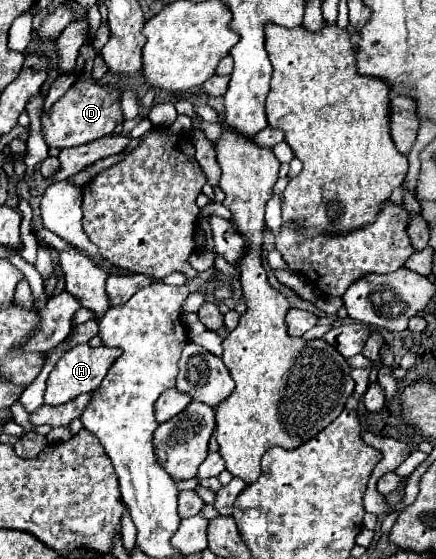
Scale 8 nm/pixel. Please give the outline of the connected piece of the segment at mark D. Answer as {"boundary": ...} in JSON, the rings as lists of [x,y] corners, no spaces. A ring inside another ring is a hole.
{"boundary":[[[95,80],[75,82],[47,112],[41,110],[41,132],[47,146],[69,148],[111,136],[115,126],[125,120],[121,110],[121,90],[111,84],[97,84]]]}

